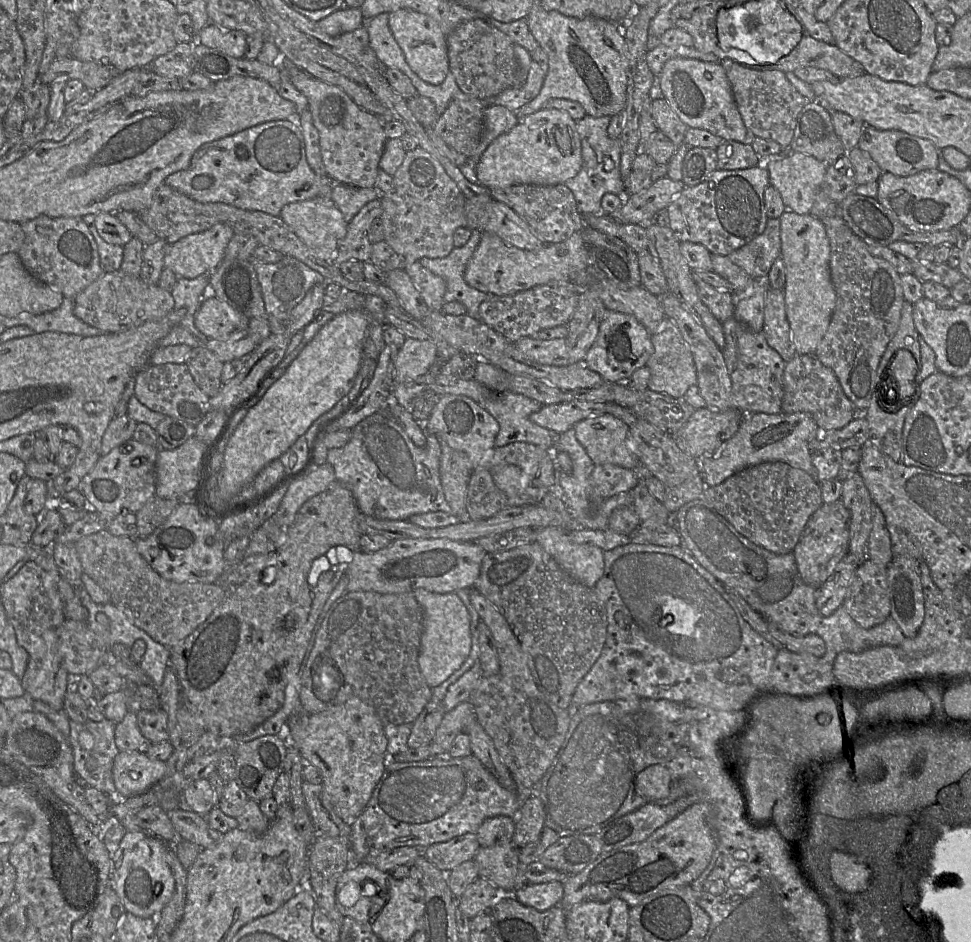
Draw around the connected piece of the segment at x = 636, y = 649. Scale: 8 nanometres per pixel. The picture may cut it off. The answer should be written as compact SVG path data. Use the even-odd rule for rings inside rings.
M631 542L604 553L604 574L594 587L603 602L607 615L607 636L598 660L580 681L572 696L572 708L586 704L630 698L663 699L674 702L700 704L723 711L736 711L747 703L757 689L770 687L770 679L778 647L756 632L742 617L731 598L733 590L726 589L709 571L702 567L685 547L664 547L647 543Z

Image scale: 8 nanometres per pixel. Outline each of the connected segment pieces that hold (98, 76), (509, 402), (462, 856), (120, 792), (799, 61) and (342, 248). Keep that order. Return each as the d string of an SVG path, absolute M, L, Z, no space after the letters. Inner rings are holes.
M55 56L50 62L48 70L40 75L44 84L50 84L58 75L67 75L69 79L78 79L86 89L96 91L105 87L121 73L112 65L103 65L92 61L79 60L69 56Z
M511 392L498 393L478 404L500 425L500 431L495 439L495 448L514 442L527 442L548 451L556 451L556 444L561 434L543 428L530 420L531 414L547 405Z
M467 833L428 846L424 849L424 855L430 863L448 874L462 863L473 860L480 848L477 834Z
M120 751L112 768L117 797L144 793L162 779L166 769L166 762L152 760L145 753Z
M805 28L800 43L788 56L773 65L756 66L756 69L794 73L797 69L807 67L829 71L836 78L865 74L865 69L859 62L842 52L836 45L832 46L810 37Z
M376 198L365 204L360 211L347 223L347 232L340 242L332 265L338 267L348 260L369 262L372 243L369 239L369 228L372 221L380 216L381 199Z

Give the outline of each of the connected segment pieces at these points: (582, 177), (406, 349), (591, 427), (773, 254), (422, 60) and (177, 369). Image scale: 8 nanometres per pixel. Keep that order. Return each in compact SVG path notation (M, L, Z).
M586 115L576 121L582 146L582 167L578 175L567 180L564 184L572 191L581 216L606 215L601 207L601 199L606 193L623 196L624 181L621 177L620 165L622 148L620 139L612 139L607 129L612 117L592 117Z
M406 338L395 360L394 384L411 381L429 373L437 359L434 343Z
M610 414L584 419L572 429L595 465L613 464L633 470L641 463L630 445L630 426Z
M768 219L764 232L751 242L733 251L728 257L753 279L765 279L781 255L781 222Z
M399 9L389 13L388 24L411 69L429 84L441 84L449 73L449 59L446 38L438 23L426 14Z
M185 364L149 365L136 376L134 396L147 408L192 426L198 425L209 411L209 398L195 383Z

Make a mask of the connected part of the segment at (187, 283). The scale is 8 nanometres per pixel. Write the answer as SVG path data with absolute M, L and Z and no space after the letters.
M202 274L193 279L178 278L175 286L170 292L174 301L174 309L184 309L185 315L178 325L187 329L194 336L203 340L207 339L194 325L194 316L203 299L205 287L209 284L208 274Z

